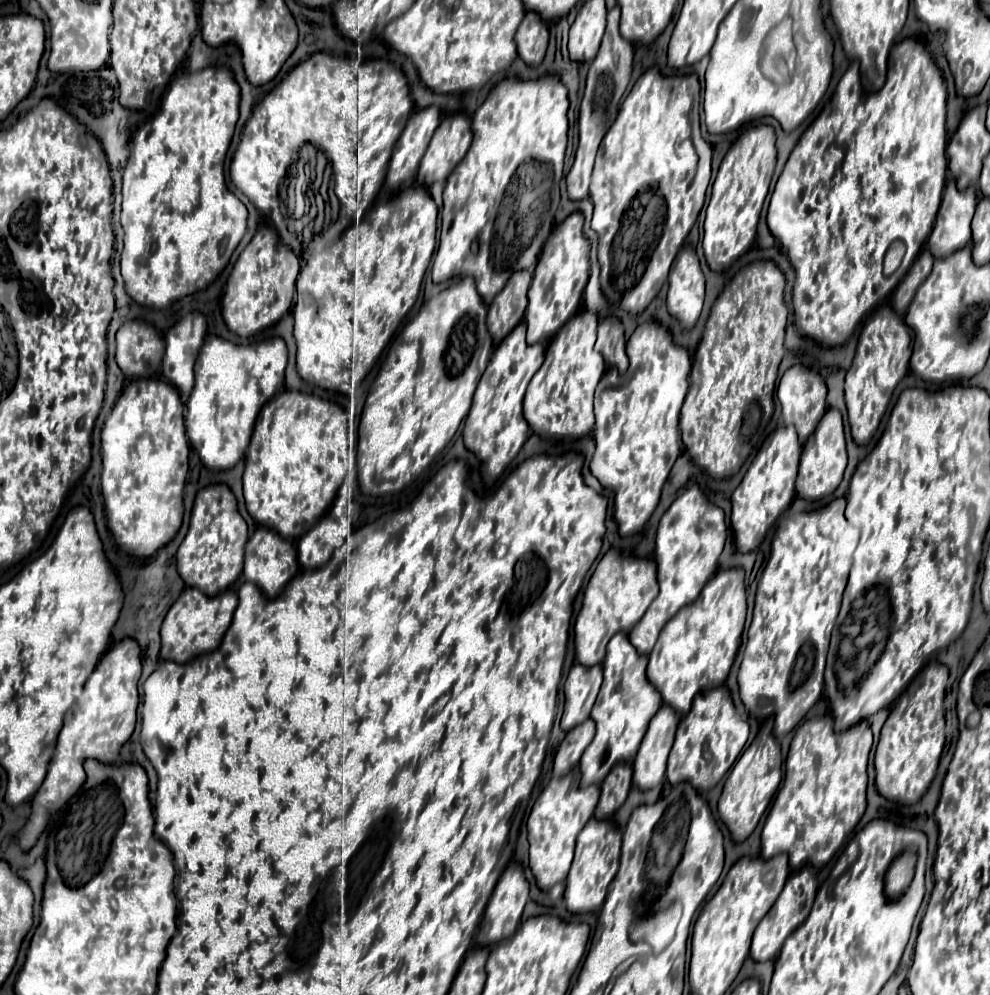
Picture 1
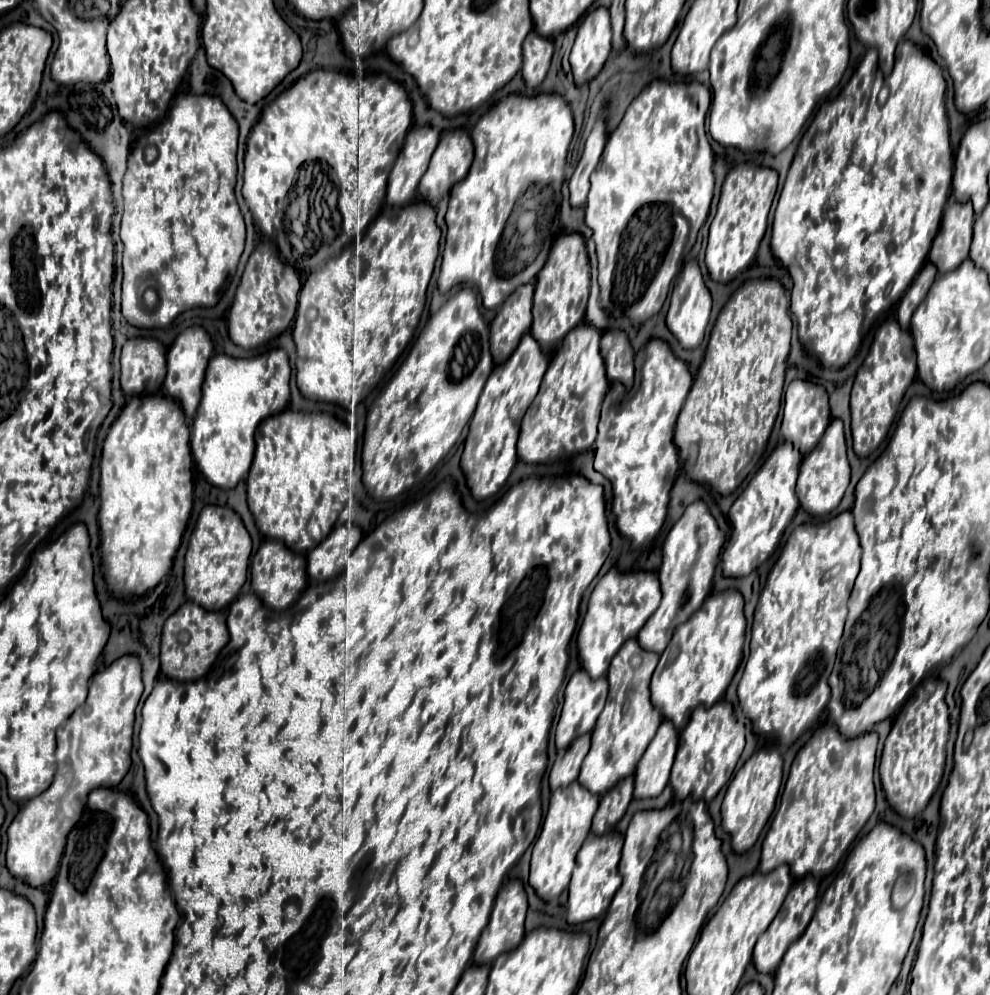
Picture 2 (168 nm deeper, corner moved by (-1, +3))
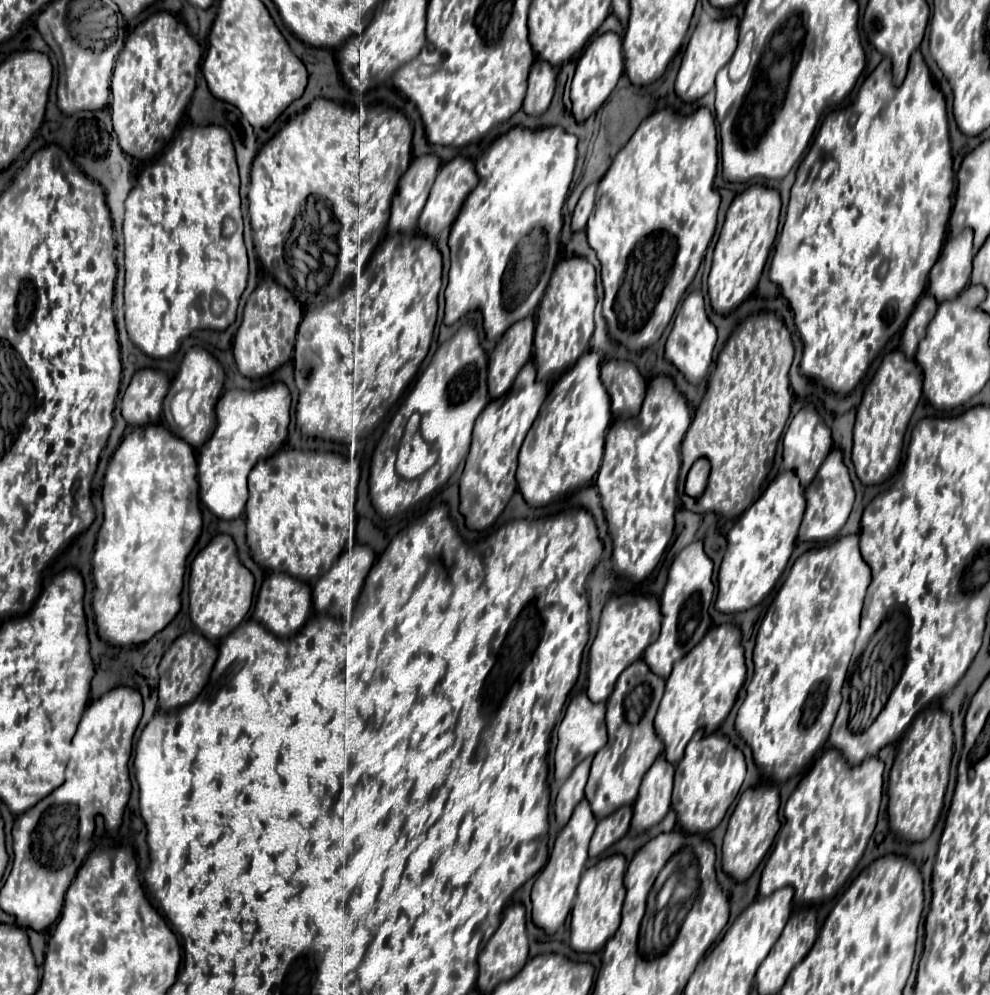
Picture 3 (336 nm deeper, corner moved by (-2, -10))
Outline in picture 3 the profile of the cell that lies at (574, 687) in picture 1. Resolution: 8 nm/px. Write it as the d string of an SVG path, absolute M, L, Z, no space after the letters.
M584 692L576 694L560 722L558 728L558 746L556 746L556 780L564 782L568 774L580 764L586 756L596 754L604 744L606 744L606 724L604 724L604 714L606 714L606 704L594 704Z

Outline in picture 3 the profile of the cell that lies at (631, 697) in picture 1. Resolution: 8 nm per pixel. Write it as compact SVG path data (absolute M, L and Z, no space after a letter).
M636 660L634 664L630 664L630 668L626 668L626 672L622 672L610 700L606 700L608 744L594 756L590 778L586 784L586 800L590 802L592 812L598 820L606 818L620 806L634 804L644 772L664 750L664 744L654 730L654 716L662 694L664 678L650 672L644 660Z

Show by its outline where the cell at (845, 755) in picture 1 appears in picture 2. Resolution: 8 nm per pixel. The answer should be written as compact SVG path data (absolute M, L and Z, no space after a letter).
M825 725L813 733L791 765L781 807L763 841L761 873L789 865L791 875L797 879L807 875L821 877L839 865L875 809L875 753L877 733L873 731L857 739L843 739L835 725Z

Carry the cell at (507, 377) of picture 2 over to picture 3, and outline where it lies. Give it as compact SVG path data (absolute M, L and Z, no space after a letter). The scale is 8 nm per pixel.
M528 360L518 372L512 388L500 398L492 400L478 416L472 434L472 446L466 458L464 472L460 476L460 512L464 514L466 526L470 530L488 528L512 498L516 490L514 474L518 466L518 450L546 394L548 386L536 378L534 364L532 360Z

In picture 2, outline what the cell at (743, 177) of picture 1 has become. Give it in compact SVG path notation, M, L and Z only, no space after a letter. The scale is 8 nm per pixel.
M741 163L733 167L723 183L717 215L709 229L709 243L705 263L709 275L717 283L729 283L737 273L745 271L759 249L759 243L767 231L767 217L777 191L777 171L763 169L753 163Z

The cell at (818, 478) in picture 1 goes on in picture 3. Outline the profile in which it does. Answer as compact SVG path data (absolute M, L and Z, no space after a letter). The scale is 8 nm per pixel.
M834 448L830 452L830 456L826 456L826 464L822 464L822 468L818 470L814 484L810 484L810 488L806 488L806 512L804 512L804 520L802 520L798 538L800 540L830 540L830 538L834 538L840 532L840 528L846 524L852 504L854 504L852 480L850 480L846 464L842 460L842 450Z

